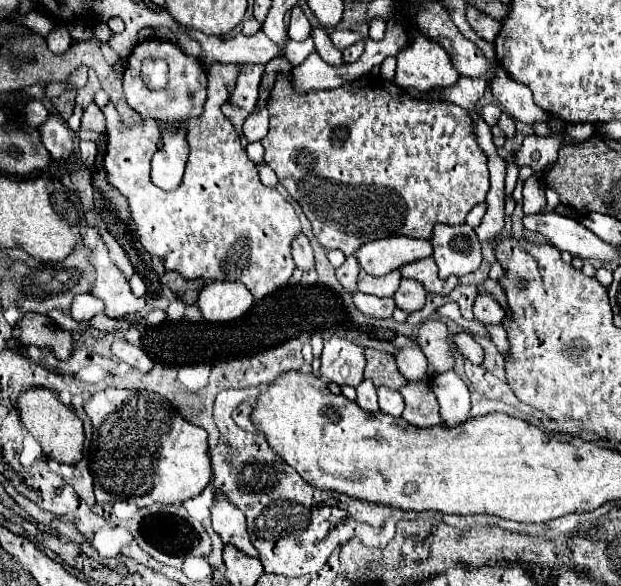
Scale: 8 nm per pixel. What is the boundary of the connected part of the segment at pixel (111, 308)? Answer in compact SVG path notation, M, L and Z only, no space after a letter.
M94 227L84 229L82 245L92 251L90 263L94 265L96 277L88 293L104 301L106 315L134 315L140 313L146 305L144 297L134 297L128 281L122 277L120 269L112 263L108 249Z

